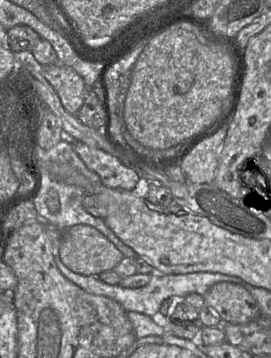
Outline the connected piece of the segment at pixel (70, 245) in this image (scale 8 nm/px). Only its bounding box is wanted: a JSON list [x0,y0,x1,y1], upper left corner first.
[59,224,124,276]

